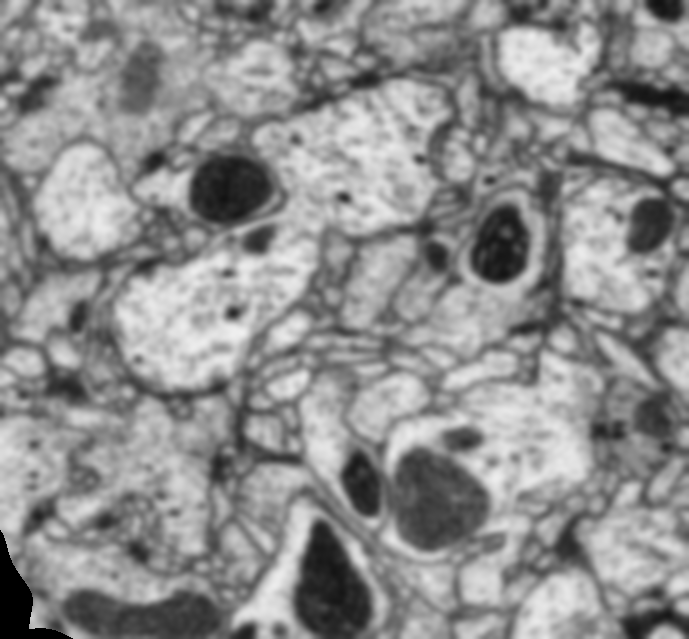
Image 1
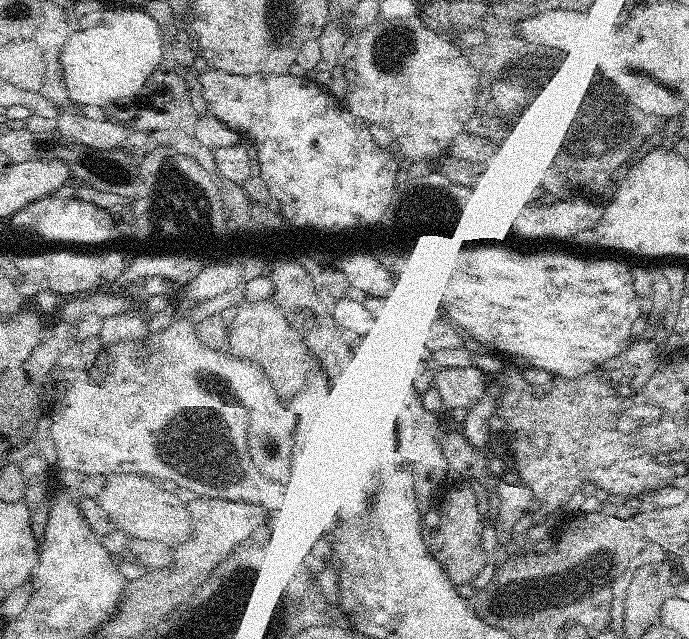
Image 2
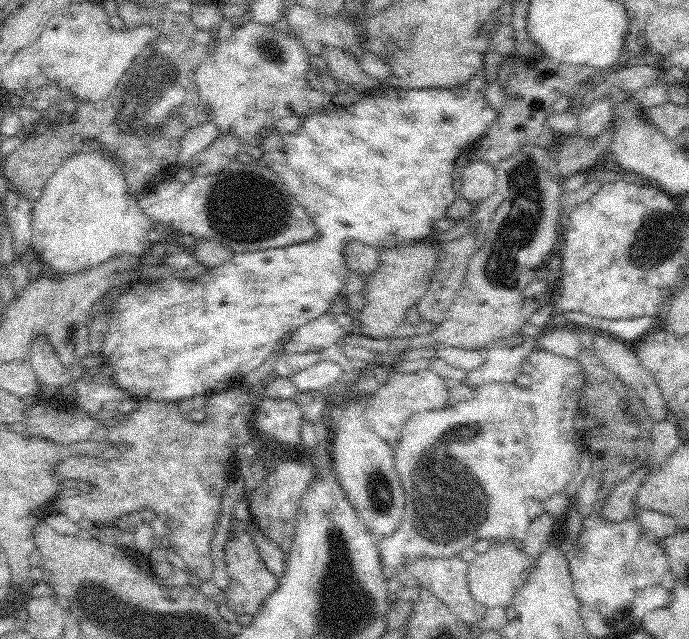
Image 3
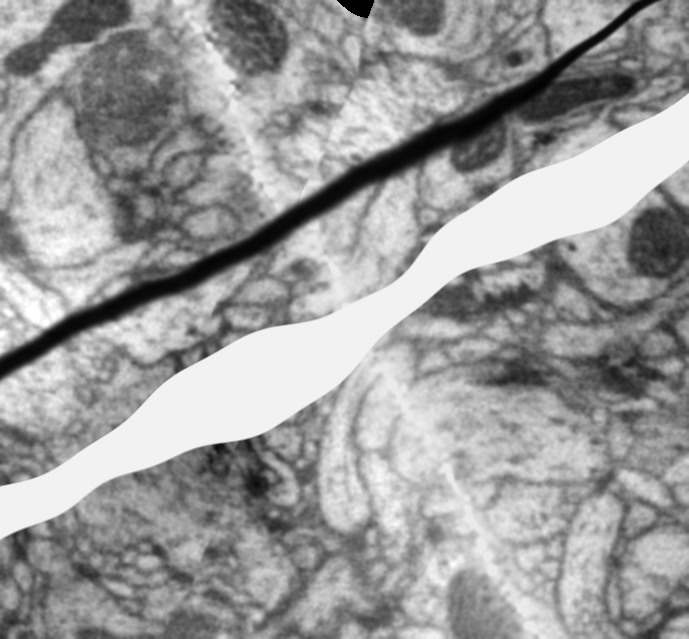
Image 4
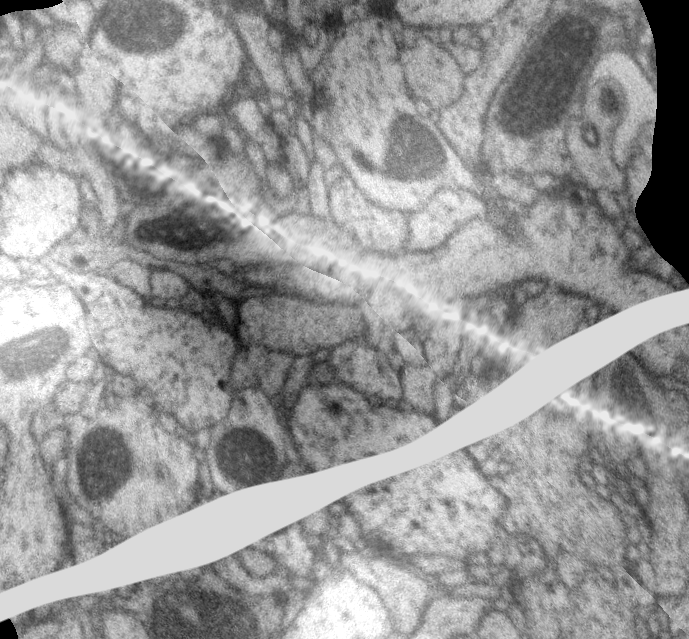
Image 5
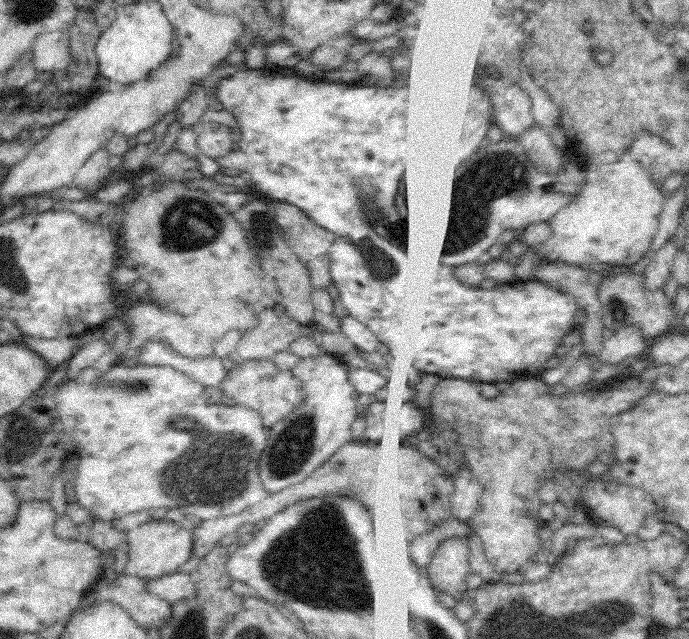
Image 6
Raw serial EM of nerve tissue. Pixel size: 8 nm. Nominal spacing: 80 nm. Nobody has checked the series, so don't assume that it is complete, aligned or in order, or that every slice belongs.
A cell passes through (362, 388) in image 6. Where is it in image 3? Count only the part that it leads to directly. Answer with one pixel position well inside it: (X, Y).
(327, 373)

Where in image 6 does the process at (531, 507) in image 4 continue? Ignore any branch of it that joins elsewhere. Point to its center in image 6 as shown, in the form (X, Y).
(153, 549)

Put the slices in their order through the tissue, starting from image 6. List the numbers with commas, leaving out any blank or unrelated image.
6, 1, 3, 2, 5, 4

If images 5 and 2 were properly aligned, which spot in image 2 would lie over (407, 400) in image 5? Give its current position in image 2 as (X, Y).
(444, 318)

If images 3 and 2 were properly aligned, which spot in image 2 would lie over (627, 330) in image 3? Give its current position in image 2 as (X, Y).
(54, 306)

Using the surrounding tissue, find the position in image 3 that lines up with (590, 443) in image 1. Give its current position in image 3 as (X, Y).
(572, 436)

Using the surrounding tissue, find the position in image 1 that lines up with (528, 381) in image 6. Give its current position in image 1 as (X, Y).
(149, 397)

